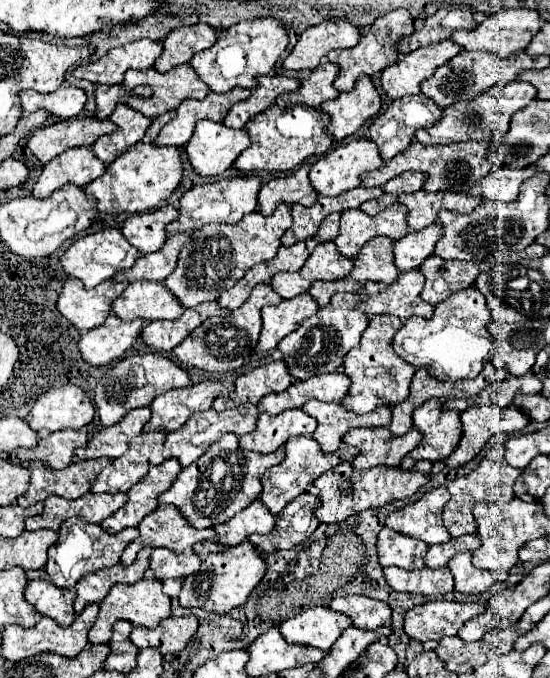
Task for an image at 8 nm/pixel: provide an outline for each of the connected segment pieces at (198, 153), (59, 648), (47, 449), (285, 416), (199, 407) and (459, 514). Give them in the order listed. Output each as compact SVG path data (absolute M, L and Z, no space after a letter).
M203 120L187 142L187 158L201 176L219 176L229 170L235 158L249 146L247 130L233 130L221 122Z
M89 604L77 618L71 626L61 626L57 624L55 620L51 620L49 616L41 616L41 620L33 626L33 628L21 628L21 626L7 626L5 632L3 632L3 656L7 660L13 660L13 662L19 662L23 658L29 658L29 656L35 656L39 652L55 652L55 654L61 654L61 656L67 656L67 658L73 658L77 656L87 644L87 634L91 630L91 626L95 624L97 620L97 614L99 614L99 604Z
M59 430L43 440L39 440L39 444L31 450L19 448L17 458L25 460L25 462L41 460L47 466L61 470L73 462L75 448L83 448L83 446L87 446L87 442L89 442L87 434L83 434L79 430Z
M301 408L285 410L277 416L261 412L257 418L257 426L253 432L239 438L239 444L245 450L255 450L261 454L275 452L281 444L285 444L291 436L309 436L317 428L315 418L305 414Z
M205 380L199 384L191 384L181 390L169 390L151 402L151 420L147 422L147 430L177 430L183 426L195 412L205 412L211 408L213 400L221 394L229 394L227 386L219 382Z
M495 446L479 462L479 466L471 474L461 476L457 480L451 480L447 484L451 500L445 504L445 512L443 512L445 528L449 530L451 538L457 538L457 536L463 536L463 534L471 534L471 532L477 530L477 522L475 522L475 516L473 516L473 506L477 502L495 502L495 504L511 502L515 498L513 484L515 484L515 480L517 480L519 474L521 474L521 468L515 468L515 466L507 464L507 460L505 460L505 448L503 446Z

